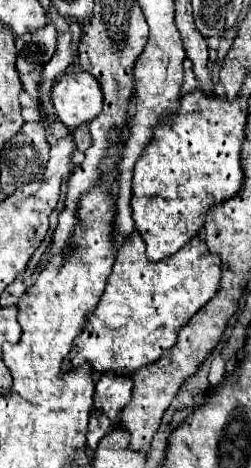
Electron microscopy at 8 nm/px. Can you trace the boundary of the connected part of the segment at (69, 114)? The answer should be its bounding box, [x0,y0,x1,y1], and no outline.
[51,72,103,130]

